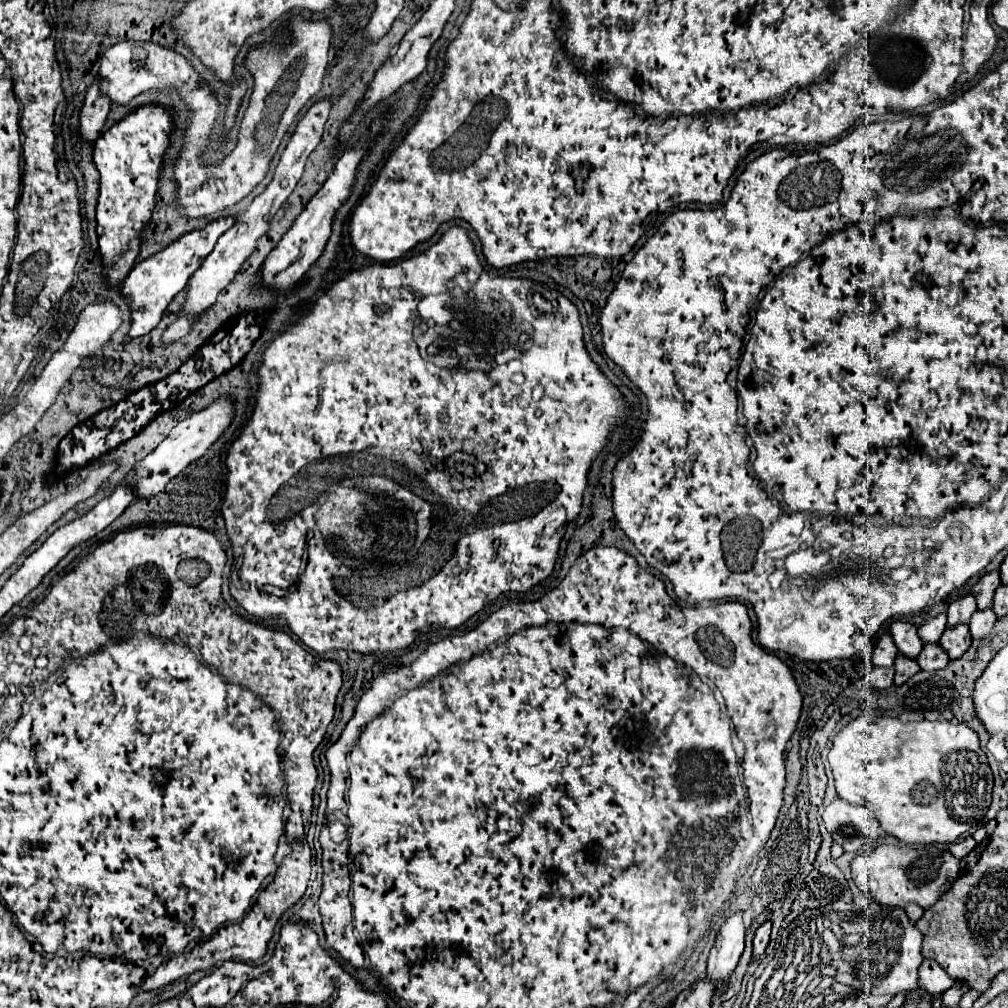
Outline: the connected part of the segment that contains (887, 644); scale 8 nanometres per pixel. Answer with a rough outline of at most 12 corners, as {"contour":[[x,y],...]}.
{"contour":[[889,634],[878,638],[873,665],[891,668],[897,646]]}

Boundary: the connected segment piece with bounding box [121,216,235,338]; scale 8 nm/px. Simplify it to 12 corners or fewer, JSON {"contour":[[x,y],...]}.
{"contour":[[235,216],[211,220],[139,262],[121,290],[129,336],[159,324],[167,304]]}

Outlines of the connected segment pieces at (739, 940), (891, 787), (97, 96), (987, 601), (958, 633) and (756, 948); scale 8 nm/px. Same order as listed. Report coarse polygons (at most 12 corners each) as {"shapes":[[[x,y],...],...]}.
{"shapes":[[[741,914],[721,926],[709,954],[707,978],[729,982],[743,954]],[[859,716],[839,798],[911,846],[983,822],[993,772],[965,724]],[[95,78],[81,110],[81,134],[95,142],[111,112],[111,100]],[[993,570],[973,586],[971,594],[979,610],[993,606],[1001,586],[999,570]],[[969,626],[947,628],[939,640],[951,660],[971,648]],[[771,922],[757,928],[753,958],[759,958],[769,944]]]}

